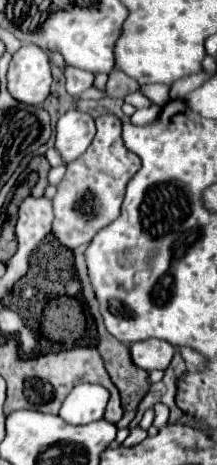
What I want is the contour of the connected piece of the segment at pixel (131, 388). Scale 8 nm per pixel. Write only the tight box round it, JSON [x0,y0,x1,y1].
[95,314,149,428]

